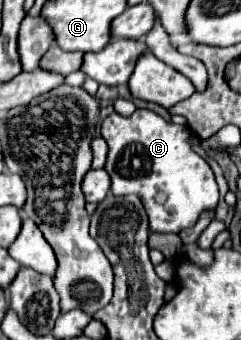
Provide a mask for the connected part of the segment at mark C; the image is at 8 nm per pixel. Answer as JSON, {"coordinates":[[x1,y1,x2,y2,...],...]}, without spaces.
{"coordinates":[[137,108,131,116,117,112,107,116,101,124,101,136,109,144,105,170,111,176,111,192,115,196,137,194,147,210,153,232,193,228,203,212,217,208,217,182,209,164,193,152,189,144,191,130,187,126,165,122,159,114]]}

